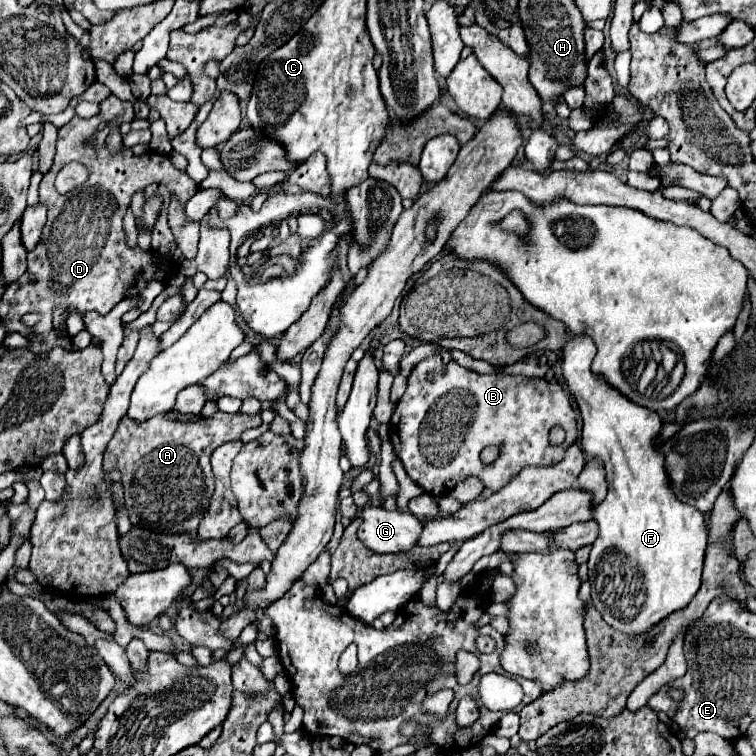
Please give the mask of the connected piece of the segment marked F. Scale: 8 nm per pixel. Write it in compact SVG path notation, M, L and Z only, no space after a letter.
M568 332L566 340L568 344L564 344L560 362L566 386L570 394L574 394L582 412L582 448L586 454L604 460L608 480L608 496L594 508L594 520L600 526L600 534L588 560L592 604L602 614L604 622L614 626L614 630L620 630L628 636L642 636L672 612L686 608L698 592L702 562L708 546L706 518L696 508L678 502L678 498L670 494L670 482L666 482L662 454L658 454L658 446L654 444L654 438L662 426L660 416L626 400L626 396L618 394L618 390L606 386L602 378L590 372L590 364L596 354L596 346L590 338Z

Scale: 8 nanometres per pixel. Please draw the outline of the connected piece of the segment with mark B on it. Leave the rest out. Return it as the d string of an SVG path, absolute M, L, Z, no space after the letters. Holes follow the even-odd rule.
M428 356L416 364L408 376L408 388L392 414L388 430L394 452L402 460L408 476L428 494L446 494L458 480L466 480L468 476L480 478L484 486L488 486L492 492L498 492L502 486L506 486L506 482L510 482L510 478L514 478L514 474L518 474L518 470L526 466L550 466L552 460L560 462L564 450L576 442L576 416L568 394L558 382L514 374L478 374L456 364L454 360L450 360L446 368L448 372L442 374L440 356ZM428 374L434 374L434 378L428 380ZM554 426L560 426L566 432L566 440L556 448L550 446L548 440L548 434ZM486 446L500 448L498 460L488 466L480 462L480 452Z

